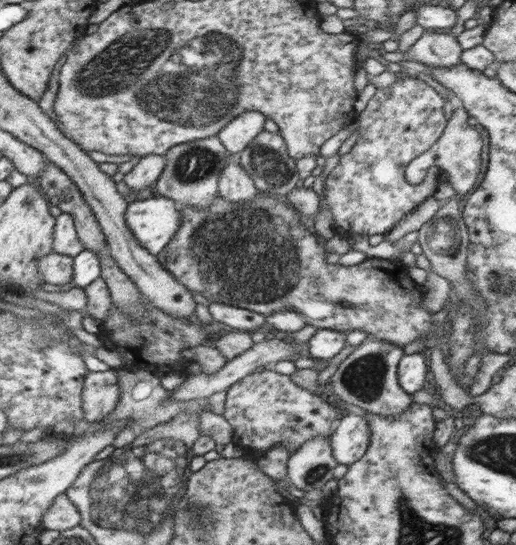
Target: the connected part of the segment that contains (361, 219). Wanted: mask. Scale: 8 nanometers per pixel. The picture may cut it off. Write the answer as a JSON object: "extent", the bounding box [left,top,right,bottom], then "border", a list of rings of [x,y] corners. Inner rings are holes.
{"extent":[316,73,448,240],"border":[[[414,73],[410,77],[398,78],[386,90],[377,89],[366,109],[356,117],[360,124],[358,141],[346,155],[340,156],[340,163],[325,181],[324,198],[320,197],[320,209],[316,215],[322,213],[324,208],[329,208],[336,234],[347,240],[355,234],[369,237],[375,234],[387,235],[396,223],[408,215],[412,209],[434,195],[437,190],[434,185],[438,186],[440,183],[438,169],[430,168],[421,178],[419,186],[412,186],[406,181],[404,170],[443,135],[448,123],[446,115],[444,115],[444,106],[445,100],[438,95],[436,89],[423,80],[414,78]]]}

